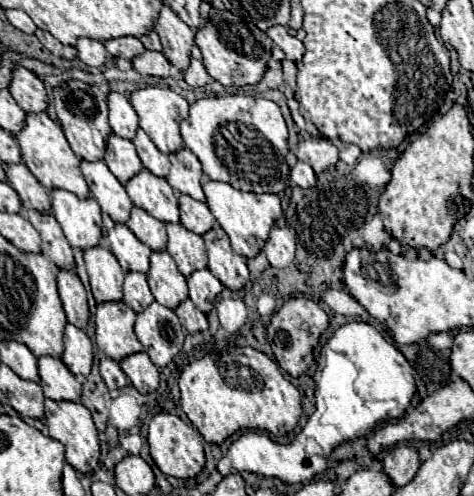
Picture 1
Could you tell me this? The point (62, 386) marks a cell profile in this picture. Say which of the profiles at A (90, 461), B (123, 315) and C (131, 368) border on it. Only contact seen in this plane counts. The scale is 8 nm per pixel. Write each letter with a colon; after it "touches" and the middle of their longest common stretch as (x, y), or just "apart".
A: touches (61, 400)
B: apart
C: apart

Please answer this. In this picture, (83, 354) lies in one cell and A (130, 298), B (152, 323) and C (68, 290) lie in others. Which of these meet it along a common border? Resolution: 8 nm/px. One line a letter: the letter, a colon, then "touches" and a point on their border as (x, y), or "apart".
A: apart
B: apart
C: touches (76, 325)

